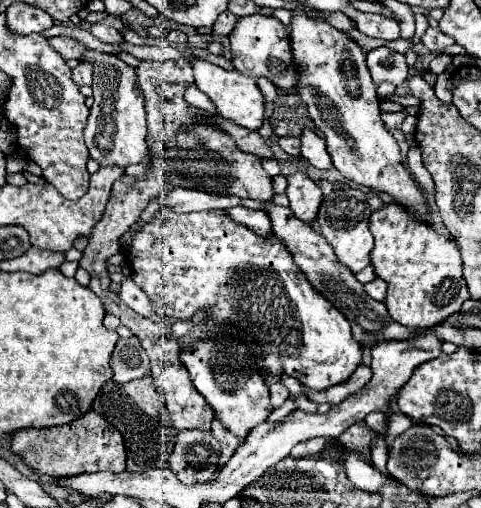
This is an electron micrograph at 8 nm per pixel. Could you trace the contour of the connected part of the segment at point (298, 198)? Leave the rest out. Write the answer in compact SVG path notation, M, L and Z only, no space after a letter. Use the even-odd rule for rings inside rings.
M289 184L287 198L291 202L289 208L291 208L293 215L310 225L316 219L319 210L319 202L313 202L313 200L323 198L323 194L317 184Z

